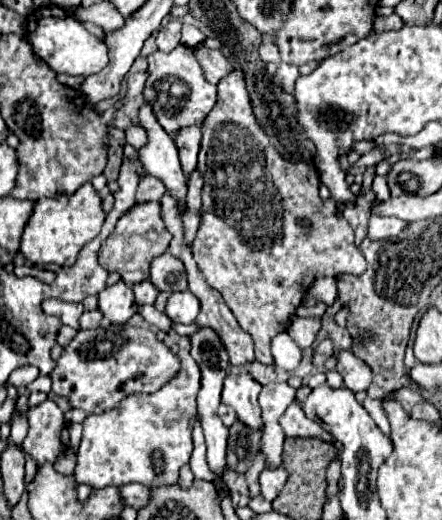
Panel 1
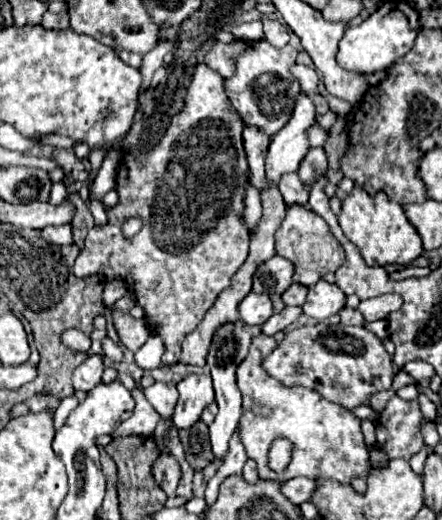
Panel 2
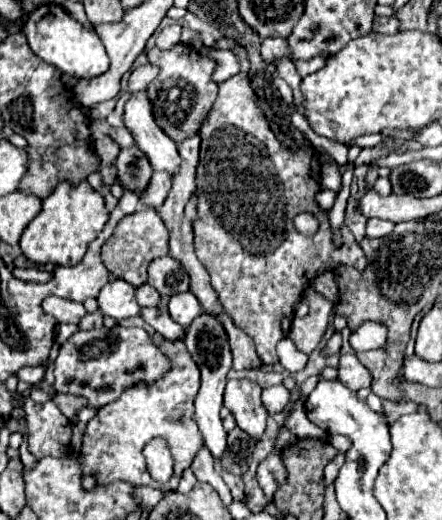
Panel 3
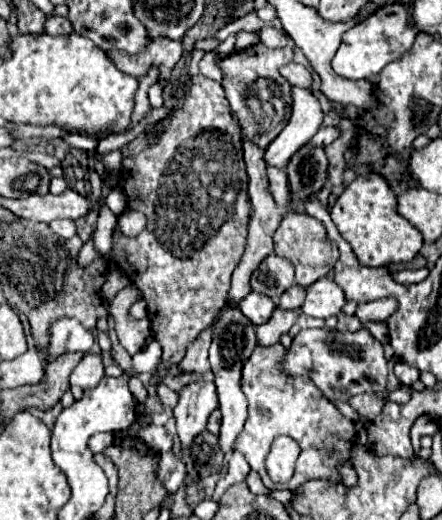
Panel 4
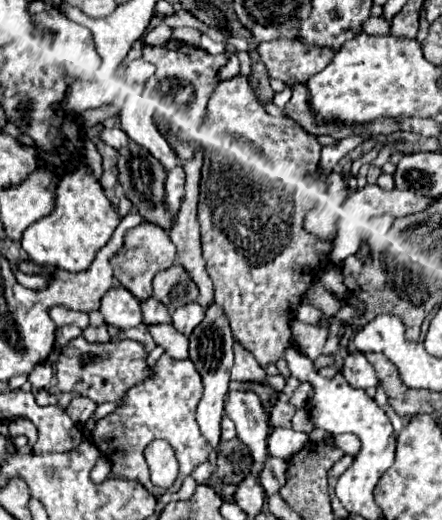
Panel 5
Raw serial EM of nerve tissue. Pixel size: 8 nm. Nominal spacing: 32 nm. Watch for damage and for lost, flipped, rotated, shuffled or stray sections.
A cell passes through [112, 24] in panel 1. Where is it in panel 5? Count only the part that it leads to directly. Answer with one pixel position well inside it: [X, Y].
[98, 2]

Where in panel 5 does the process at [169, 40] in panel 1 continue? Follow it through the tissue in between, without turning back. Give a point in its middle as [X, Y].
[160, 35]

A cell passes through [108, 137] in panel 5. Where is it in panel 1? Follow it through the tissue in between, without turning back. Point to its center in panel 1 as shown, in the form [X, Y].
[137, 136]

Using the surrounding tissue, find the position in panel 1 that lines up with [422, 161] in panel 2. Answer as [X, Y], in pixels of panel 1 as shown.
[20, 156]

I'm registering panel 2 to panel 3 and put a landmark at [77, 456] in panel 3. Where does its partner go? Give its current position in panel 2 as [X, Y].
[368, 454]

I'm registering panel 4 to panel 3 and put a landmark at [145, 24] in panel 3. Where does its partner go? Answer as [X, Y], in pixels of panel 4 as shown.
[296, 24]

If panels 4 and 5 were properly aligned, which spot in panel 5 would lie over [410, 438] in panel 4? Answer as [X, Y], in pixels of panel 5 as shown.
[35, 437]

